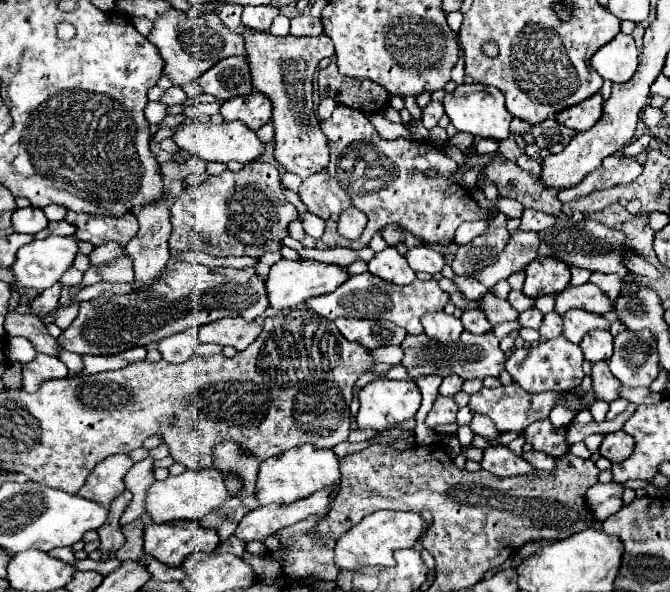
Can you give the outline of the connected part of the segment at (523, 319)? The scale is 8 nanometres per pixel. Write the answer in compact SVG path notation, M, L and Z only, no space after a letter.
M527 309L527 311L519 313L519 317L517 317L517 323L521 327L531 327L531 329L539 329L541 321L543 321L543 313L539 313L537 309Z

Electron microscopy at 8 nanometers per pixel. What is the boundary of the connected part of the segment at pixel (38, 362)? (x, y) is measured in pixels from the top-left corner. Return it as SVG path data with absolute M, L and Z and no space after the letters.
M37 353L37 357L33 361L23 365L23 389L33 393L39 389L39 385L43 381L63 379L67 375L69 375L69 369L59 359L53 359L51 355Z

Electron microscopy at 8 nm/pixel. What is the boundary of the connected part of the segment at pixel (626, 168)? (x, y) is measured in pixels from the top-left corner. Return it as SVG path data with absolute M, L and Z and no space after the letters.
M611 155L603 161L603 165L599 169L591 171L591 175L587 175L577 187L561 189L559 199L561 199L561 203L567 203L573 199L581 199L581 195L589 195L597 189L609 189L613 185L629 183L641 171L643 171L643 167L637 161L627 159L627 157L619 157L619 155Z

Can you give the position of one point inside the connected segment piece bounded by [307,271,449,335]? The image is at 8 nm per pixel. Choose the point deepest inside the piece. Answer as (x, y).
(363, 296)

